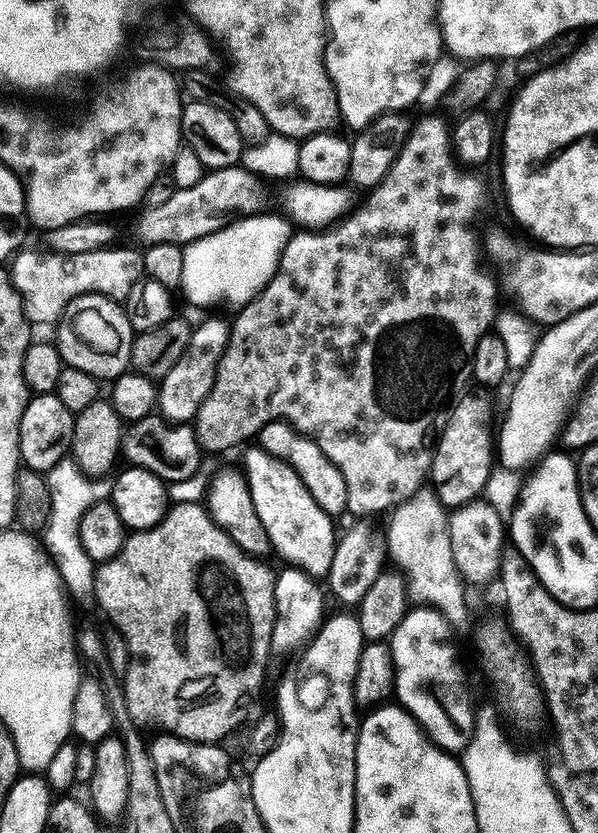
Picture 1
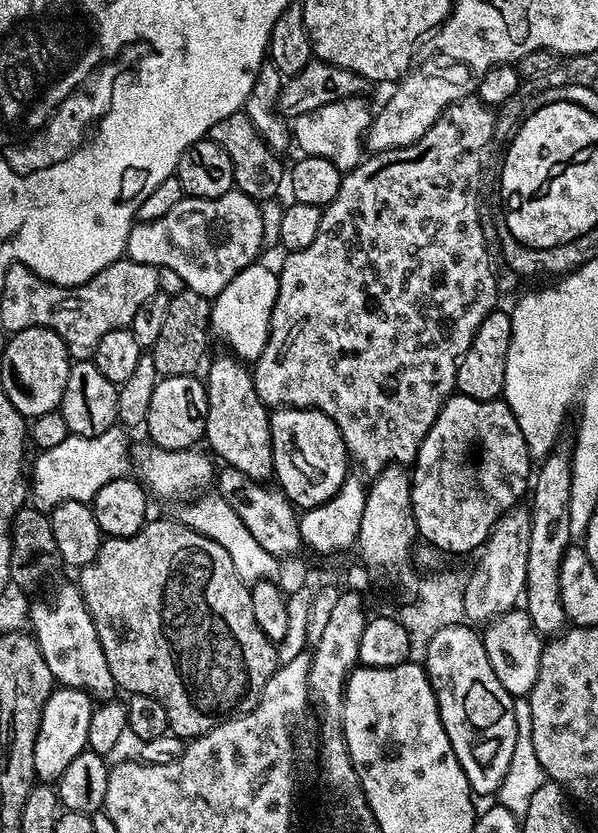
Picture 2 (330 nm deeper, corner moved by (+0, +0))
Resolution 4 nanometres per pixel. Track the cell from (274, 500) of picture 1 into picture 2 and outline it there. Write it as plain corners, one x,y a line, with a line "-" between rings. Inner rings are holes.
231,354
223,355
207,365
208,413
204,431
207,447
217,457
220,455
227,467
242,470
252,480
267,481
273,475
270,409
258,398
258,390
254,390
249,365

